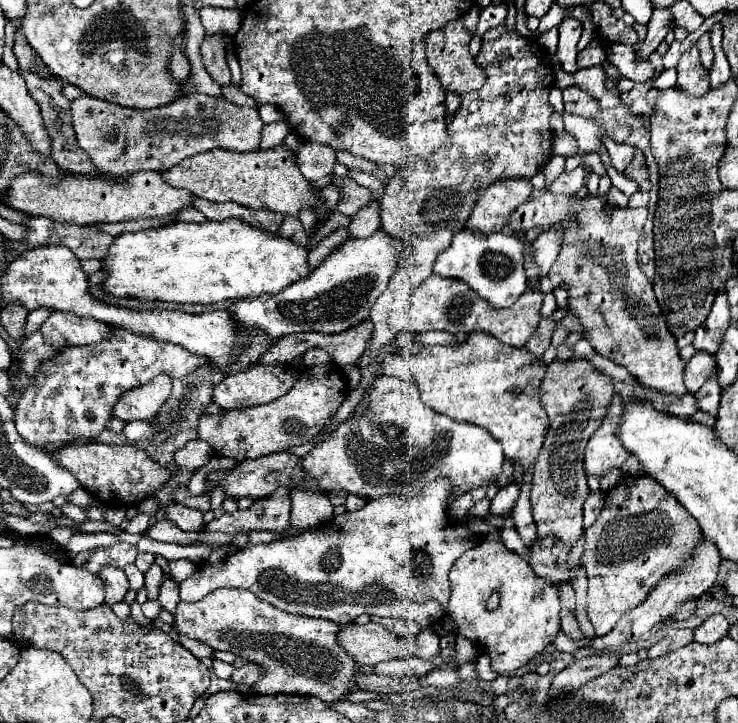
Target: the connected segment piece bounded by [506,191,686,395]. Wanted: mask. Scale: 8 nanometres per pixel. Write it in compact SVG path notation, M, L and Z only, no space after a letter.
M538 191L508 215L506 229L512 233L558 229L562 245L550 269L550 281L554 287L566 285L568 309L584 325L582 337L590 341L602 357L624 365L640 385L682 395L686 391L682 379L684 361L678 355L676 339L670 335L660 315L652 283L646 279L636 259L644 221L644 213L618 209L602 199L578 199L572 195Z

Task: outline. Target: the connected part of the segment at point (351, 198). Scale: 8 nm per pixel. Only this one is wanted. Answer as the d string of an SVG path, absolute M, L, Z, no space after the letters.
M332 175L334 181L332 185L336 185L342 193L340 193L340 201L338 201L338 211L352 217L356 215L358 207L364 207L364 203L368 203L368 199L372 199L372 193L370 189L366 187L360 187L354 179L350 179L348 175L346 177L336 177Z

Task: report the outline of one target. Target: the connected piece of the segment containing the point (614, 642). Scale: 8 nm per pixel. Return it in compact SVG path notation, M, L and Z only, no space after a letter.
M702 537L700 543L698 543L698 547L694 547L694 551L690 553L690 557L684 561L684 565L682 565L680 569L670 571L668 575L664 575L664 577L660 579L660 583L650 591L650 595L648 595L636 609L628 611L628 613L624 615L624 619L620 619L620 621L616 623L616 627L614 627L606 637L592 637L592 639L588 639L588 637L578 629L576 615L574 615L574 603L576 603L576 599L574 599L574 589L572 589L572 585L568 585L568 583L558 585L560 607L562 607L562 609L560 609L562 631L564 631L568 637L576 639L582 647L594 647L594 649L598 649L598 651L604 651L604 649L614 651L618 645L622 645L622 643L626 643L626 641L650 639L650 637L662 627L662 621L668 619L668 617L676 611L676 607L678 607L680 603L684 603L684 601L688 601L688 599L698 599L702 593L706 593L706 591L716 583L716 573L718 573L720 561L722 561L722 557L720 557L720 553L718 553L718 547L716 547L710 539Z

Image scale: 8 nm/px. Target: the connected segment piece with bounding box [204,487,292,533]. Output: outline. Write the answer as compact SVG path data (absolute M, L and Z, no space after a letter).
M278 487L270 497L256 499L252 507L234 513L224 513L212 519L204 529L238 533L238 531L288 531L290 527L290 491Z

